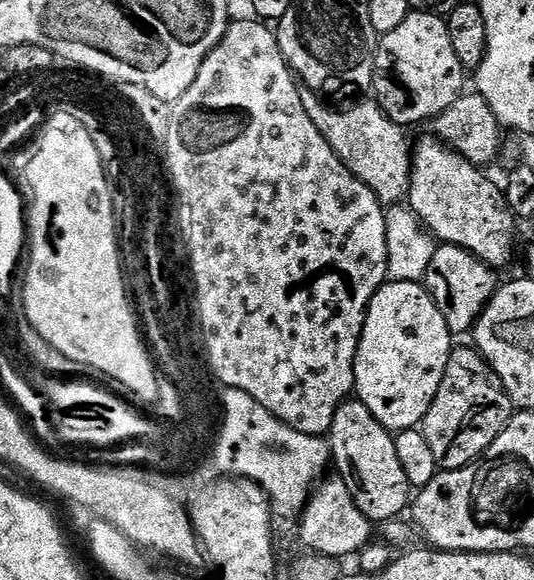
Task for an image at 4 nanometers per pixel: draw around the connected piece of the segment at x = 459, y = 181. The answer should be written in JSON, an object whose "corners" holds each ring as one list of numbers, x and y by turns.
{"corners":[[427,134,427,137,417,144,415,142,411,153,411,184,407,204,422,225,440,243,463,247,493,269,503,270,503,267,513,258,515,224,517,224,516,217,507,204,504,189,500,185,497,186,480,167,471,164,460,153,447,147,440,138,434,135]]}

